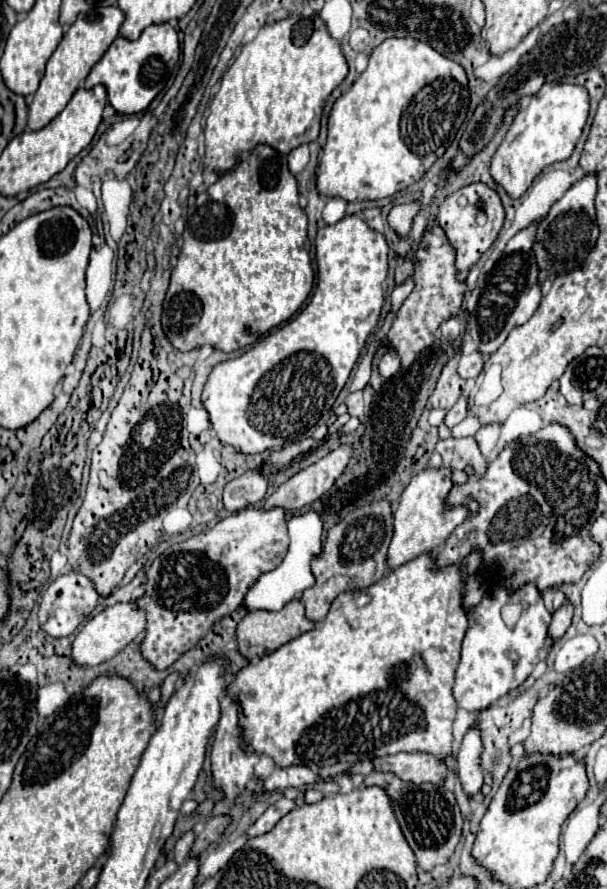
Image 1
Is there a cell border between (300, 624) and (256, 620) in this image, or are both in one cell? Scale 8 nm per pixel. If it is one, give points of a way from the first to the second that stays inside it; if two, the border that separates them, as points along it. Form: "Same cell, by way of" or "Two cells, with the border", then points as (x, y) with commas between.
Same cell, by way of (278, 618)

